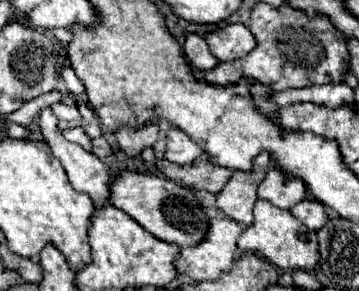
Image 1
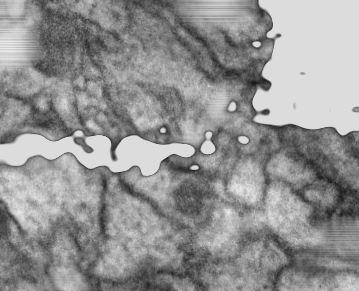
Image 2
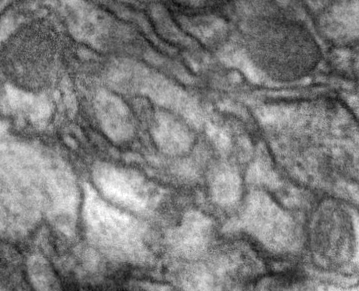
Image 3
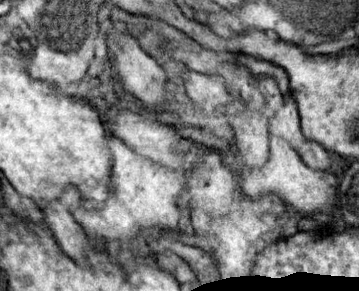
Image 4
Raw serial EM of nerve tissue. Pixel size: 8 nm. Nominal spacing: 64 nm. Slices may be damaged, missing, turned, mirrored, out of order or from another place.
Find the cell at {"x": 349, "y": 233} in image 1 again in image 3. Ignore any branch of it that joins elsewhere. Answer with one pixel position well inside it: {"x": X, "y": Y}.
{"x": 339, "y": 238}

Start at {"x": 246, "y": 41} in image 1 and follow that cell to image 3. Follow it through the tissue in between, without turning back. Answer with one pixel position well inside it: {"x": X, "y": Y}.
{"x": 211, "y": 29}

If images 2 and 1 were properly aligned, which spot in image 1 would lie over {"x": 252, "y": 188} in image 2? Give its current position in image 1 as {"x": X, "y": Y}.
{"x": 242, "y": 201}

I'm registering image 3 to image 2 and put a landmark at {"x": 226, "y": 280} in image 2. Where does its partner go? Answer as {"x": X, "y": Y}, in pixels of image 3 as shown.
{"x": 204, "y": 288}

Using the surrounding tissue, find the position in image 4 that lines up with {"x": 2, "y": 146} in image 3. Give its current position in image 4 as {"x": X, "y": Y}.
{"x": 29, "y": 107}

